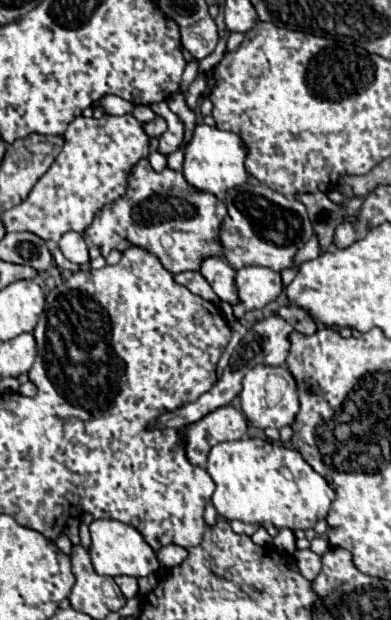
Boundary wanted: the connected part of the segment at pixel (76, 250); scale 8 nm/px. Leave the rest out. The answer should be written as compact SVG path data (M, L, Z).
M66 233L62 239L60 239L60 251L64 253L64 257L72 263L88 263L90 257L88 257L88 247L84 243L84 237L80 233Z

